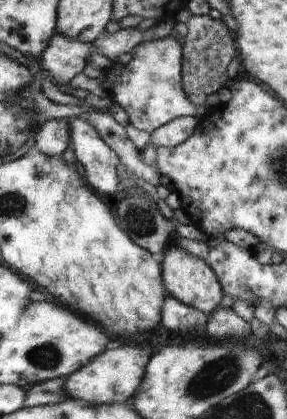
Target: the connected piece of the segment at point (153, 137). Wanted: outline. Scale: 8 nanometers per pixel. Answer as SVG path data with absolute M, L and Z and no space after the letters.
M182 116L167 122L150 133L150 140L156 147L175 148L183 144L195 132L196 116Z

